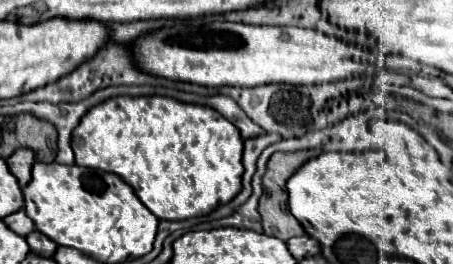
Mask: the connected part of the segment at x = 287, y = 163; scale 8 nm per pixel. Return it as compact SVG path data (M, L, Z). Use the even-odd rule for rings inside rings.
M299 150L299 152L277 152L271 156L271 160L267 162L267 172L263 176L263 196L259 200L259 214L263 218L263 232L269 236L277 236L281 240L289 240L293 236L303 236L303 228L301 224L295 220L295 216L289 212L287 206L287 180L293 176L293 172L305 164L307 160L311 160L313 156L317 156L319 150Z

